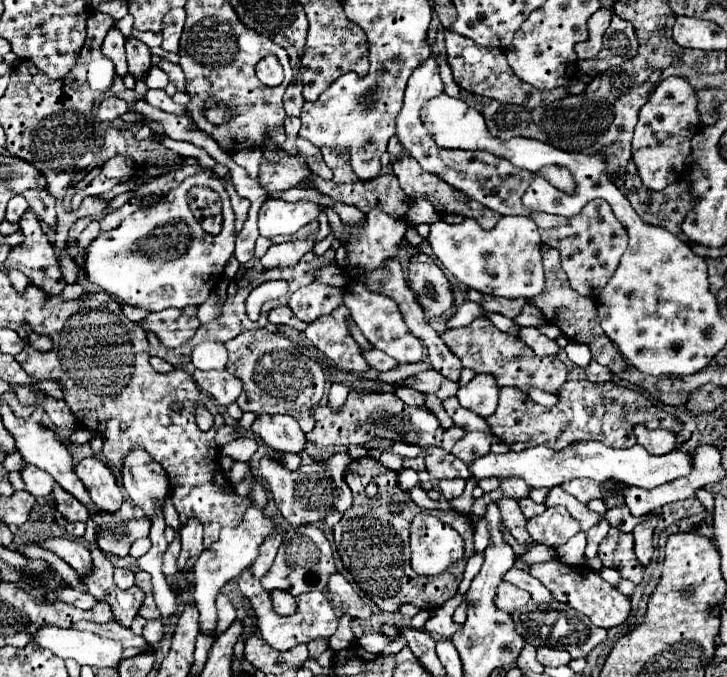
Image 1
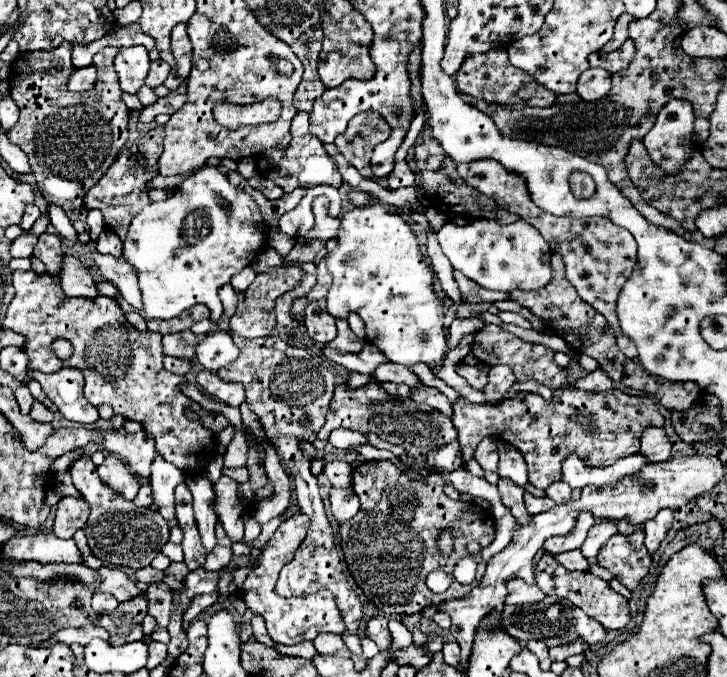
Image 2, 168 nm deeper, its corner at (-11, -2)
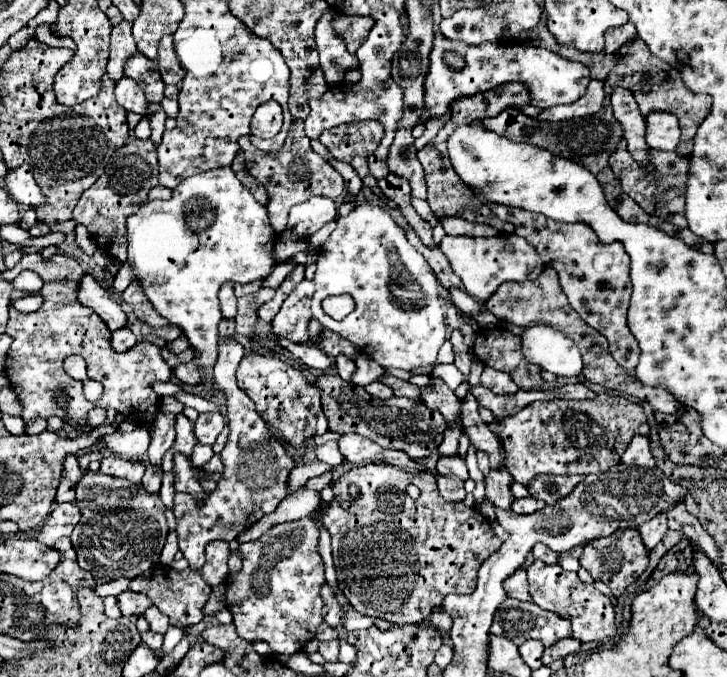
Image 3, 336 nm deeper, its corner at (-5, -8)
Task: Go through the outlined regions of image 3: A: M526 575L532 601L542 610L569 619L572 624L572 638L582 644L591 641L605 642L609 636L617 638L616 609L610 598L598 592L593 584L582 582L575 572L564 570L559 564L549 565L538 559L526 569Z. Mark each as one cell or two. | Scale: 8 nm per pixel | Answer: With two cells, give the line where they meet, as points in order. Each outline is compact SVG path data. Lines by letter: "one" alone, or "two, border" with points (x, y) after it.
A: one

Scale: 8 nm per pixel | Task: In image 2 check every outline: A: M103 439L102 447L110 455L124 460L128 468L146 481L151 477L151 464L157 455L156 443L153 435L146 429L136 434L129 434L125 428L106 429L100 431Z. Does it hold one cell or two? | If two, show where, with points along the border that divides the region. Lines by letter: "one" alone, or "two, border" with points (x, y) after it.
A: one

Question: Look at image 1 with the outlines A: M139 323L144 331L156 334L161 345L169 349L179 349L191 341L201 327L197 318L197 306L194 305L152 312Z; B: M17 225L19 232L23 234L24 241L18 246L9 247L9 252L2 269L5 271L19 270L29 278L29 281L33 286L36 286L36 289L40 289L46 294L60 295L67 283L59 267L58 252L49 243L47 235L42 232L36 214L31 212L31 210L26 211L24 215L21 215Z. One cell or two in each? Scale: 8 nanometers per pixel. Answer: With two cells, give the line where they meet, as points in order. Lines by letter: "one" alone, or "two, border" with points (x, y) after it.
A: one
B: one

